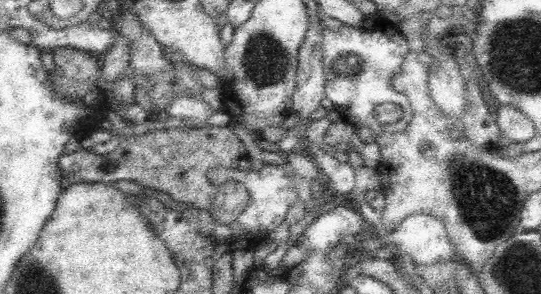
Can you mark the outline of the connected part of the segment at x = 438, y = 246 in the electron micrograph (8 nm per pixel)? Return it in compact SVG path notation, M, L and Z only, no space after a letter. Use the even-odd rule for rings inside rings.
M423 212L407 216L396 230L373 242L383 246L394 244L417 266L442 266L455 260L454 247L449 241L445 223Z

